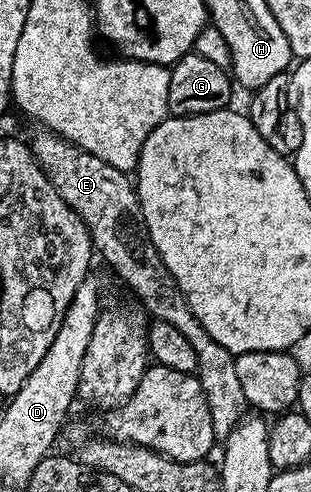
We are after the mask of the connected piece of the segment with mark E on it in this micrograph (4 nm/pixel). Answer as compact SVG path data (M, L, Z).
M39 131L35 138L30 138L29 144L36 163L45 171L48 181L53 183L53 187L65 199L65 203L69 203L69 207L73 207L79 218L85 223L91 236L94 252L98 256L100 253L111 264L112 271L135 292L136 299L140 301L136 302L141 306L144 314L148 318L164 321L177 327L177 331L181 331L181 335L185 336L185 339L192 345L197 356L196 372L202 390L205 392L210 419L213 422L213 431L216 438L225 439L244 420L249 409L245 391L242 390L241 382L238 381L236 354L229 352L227 348L217 343L205 327L201 326L201 319L197 319L197 315L193 315L177 279L173 279L169 267L165 267L157 247L153 247L151 238L147 236L145 215L141 211L136 182L128 174L117 171L117 167L109 167L109 163L105 163L105 159L97 159L97 155L85 151L80 145L74 145L56 133Z

